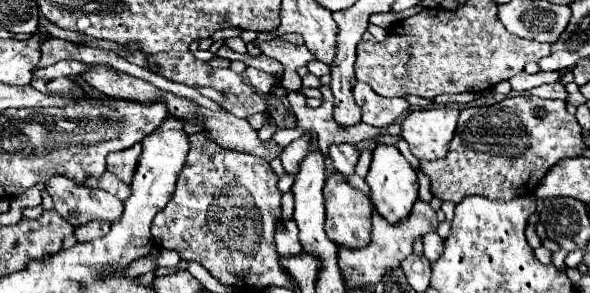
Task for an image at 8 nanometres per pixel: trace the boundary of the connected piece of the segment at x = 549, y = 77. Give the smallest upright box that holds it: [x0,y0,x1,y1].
[509,71,563,91]

